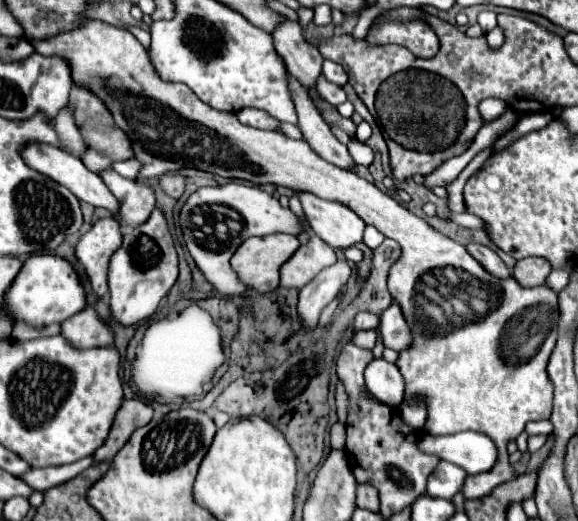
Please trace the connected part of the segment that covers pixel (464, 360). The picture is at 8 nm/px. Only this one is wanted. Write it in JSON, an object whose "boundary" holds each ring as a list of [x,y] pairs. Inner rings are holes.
{"boundary":[[[84,19],[80,25],[76,25],[74,29],[70,29],[68,33],[62,31],[54,37],[48,37],[48,39],[30,39],[30,43],[34,45],[34,49],[44,55],[44,57],[62,57],[70,63],[70,71],[72,71],[72,81],[74,85],[80,85],[82,89],[88,89],[90,93],[94,93],[106,107],[108,111],[112,113],[114,117],[114,123],[128,135],[130,143],[132,143],[132,151],[134,151],[134,159],[140,161],[140,173],[138,173],[138,181],[144,181],[144,179],[152,179],[152,177],[160,177],[164,173],[176,173],[184,167],[194,167],[194,169],[200,169],[200,171],[208,171],[208,173],[214,173],[214,175],[220,175],[220,177],[234,177],[234,179],[246,179],[254,185],[266,185],[266,183],[272,183],[272,185],[280,185],[280,187],[288,187],[288,189],[304,189],[304,191],[310,191],[310,193],[320,193],[320,197],[324,199],[330,199],[330,201],[340,201],[348,207],[352,207],[352,211],[356,211],[364,223],[368,225],[374,225],[384,237],[390,237],[390,239],[396,239],[402,247],[402,255],[400,259],[396,261],[396,265],[390,267],[390,273],[388,273],[388,291],[390,295],[394,297],[394,301],[400,305],[402,313],[404,313],[404,319],[410,327],[410,333],[412,333],[412,345],[404,351],[398,353],[398,369],[406,381],[406,389],[404,389],[404,401],[418,401],[418,403],[424,403],[426,405],[426,411],[428,411],[428,419],[426,419],[426,425],[424,425],[424,431],[426,433],[458,433],[458,431],[478,431],[478,433],[484,433],[488,435],[496,449],[498,449],[498,459],[496,459],[496,465],[490,469],[490,471],[484,471],[484,473],[478,473],[478,475],[468,475],[464,479],[464,485],[462,485],[462,495],[466,499],[478,499],[478,497],[484,497],[488,495],[488,491],[492,491],[496,485],[504,483],[504,481],[510,481],[516,477],[516,471],[512,467],[512,463],[508,461],[508,443],[514,441],[522,431],[524,431],[524,425],[528,421],[540,421],[540,419],[548,419],[550,413],[552,413],[552,383],[546,375],[546,363],[548,363],[548,357],[554,349],[554,343],[556,343],[556,321],[558,321],[558,297],[556,297],[556,291],[548,289],[546,285],[540,285],[540,287],[534,287],[534,289],[524,289],[516,283],[516,279],[498,279],[498,277],[492,277],[490,273],[486,273],[478,261],[474,261],[474,257],[466,251],[466,247],[462,247],[460,243],[452,241],[450,237],[438,233],[436,229],[432,229],[424,219],[416,217],[414,213],[410,213],[406,207],[402,207],[396,199],[392,199],[390,195],[386,195],[384,191],[380,191],[374,183],[368,183],[366,179],[358,177],[354,171],[348,171],[348,169],[342,169],[342,167],[336,167],[328,161],[324,161],[318,153],[314,153],[310,149],[310,145],[300,139],[290,139],[282,133],[276,133],[276,131],[262,131],[262,129],[256,129],[256,127],[248,127],[248,125],[242,125],[234,113],[224,113],[224,111],[216,111],[208,105],[204,105],[186,85],[182,83],[166,83],[162,81],[156,71],[152,69],[150,61],[148,61],[148,53],[146,49],[140,45],[140,41],[126,29],[120,29],[120,27],[114,27],[114,25],[108,25],[106,21],[100,21],[100,19]],[[430,301],[434,305],[438,305],[438,309],[442,311],[442,315],[430,315]]]}

